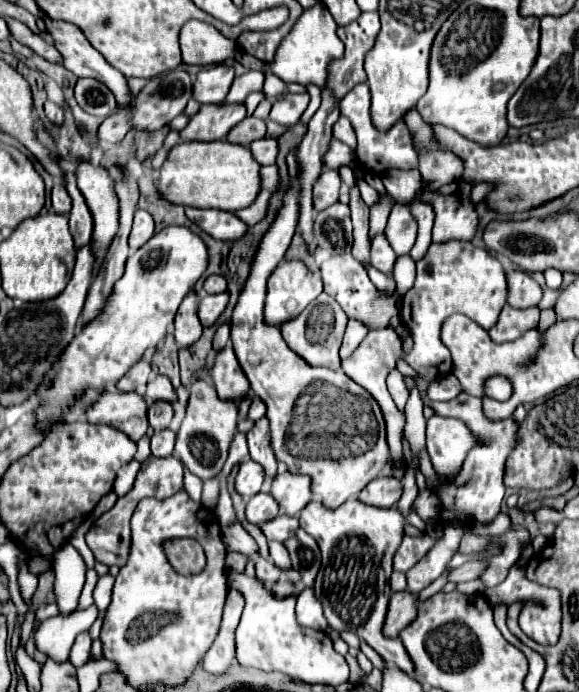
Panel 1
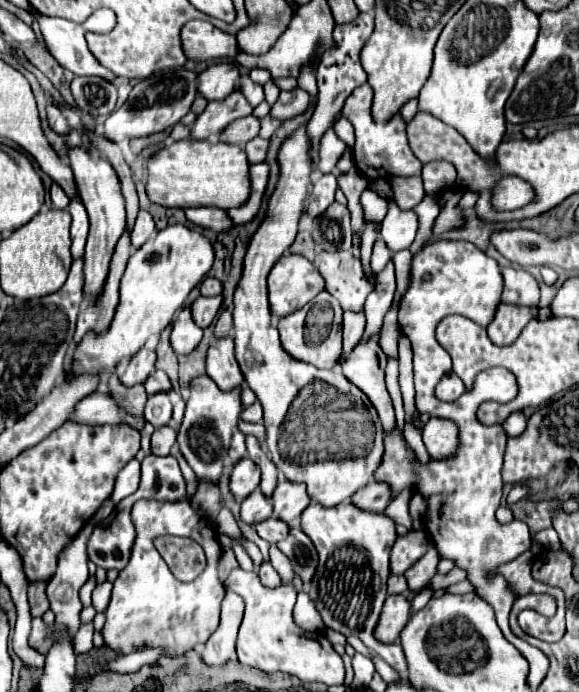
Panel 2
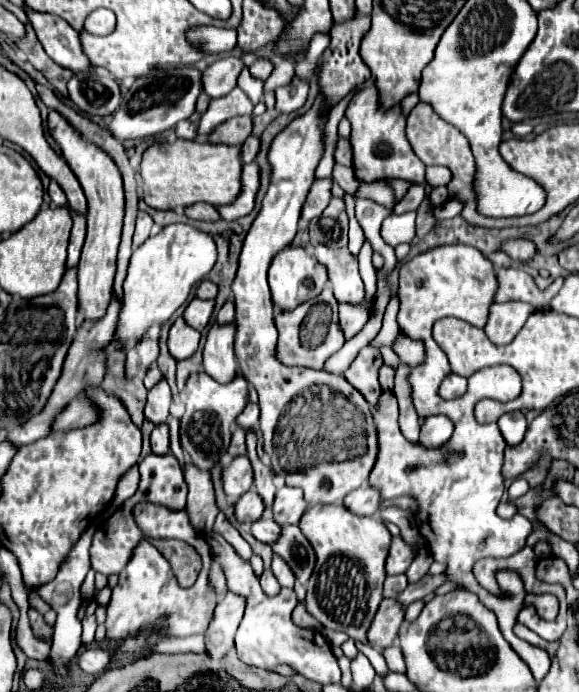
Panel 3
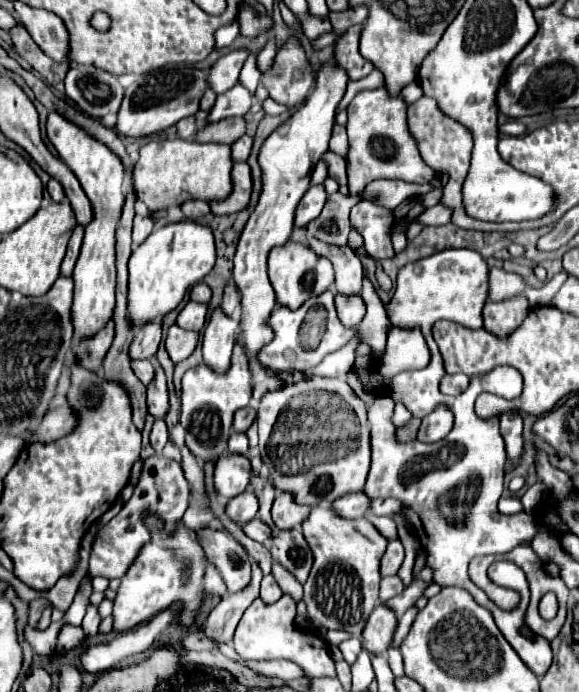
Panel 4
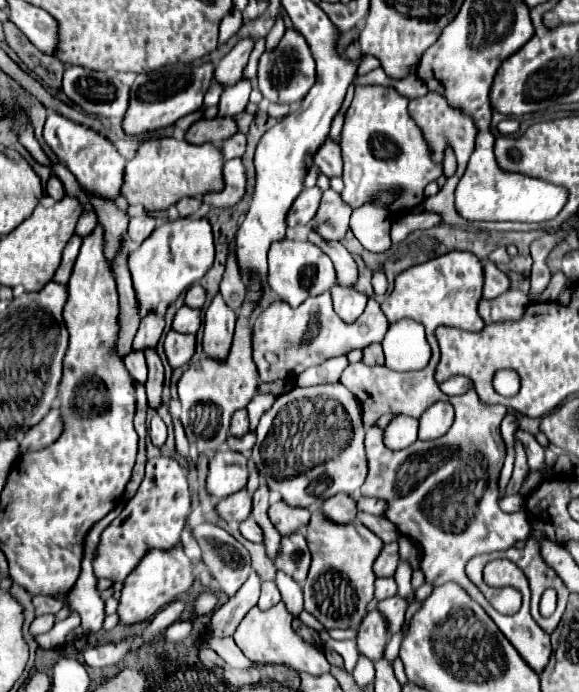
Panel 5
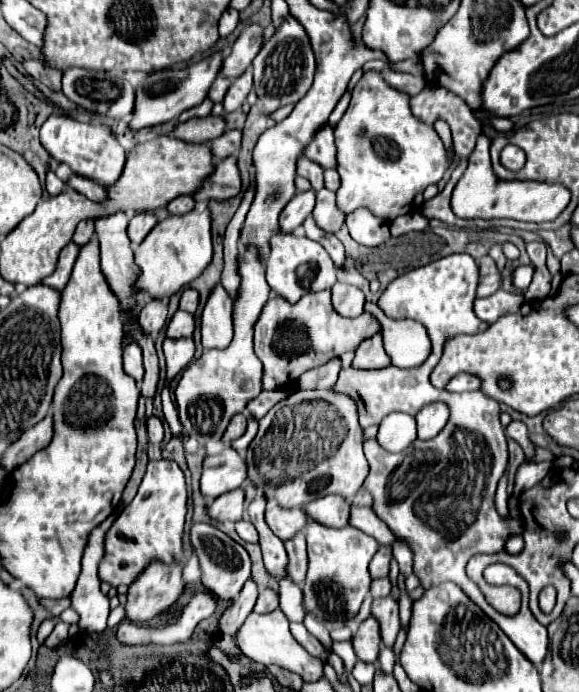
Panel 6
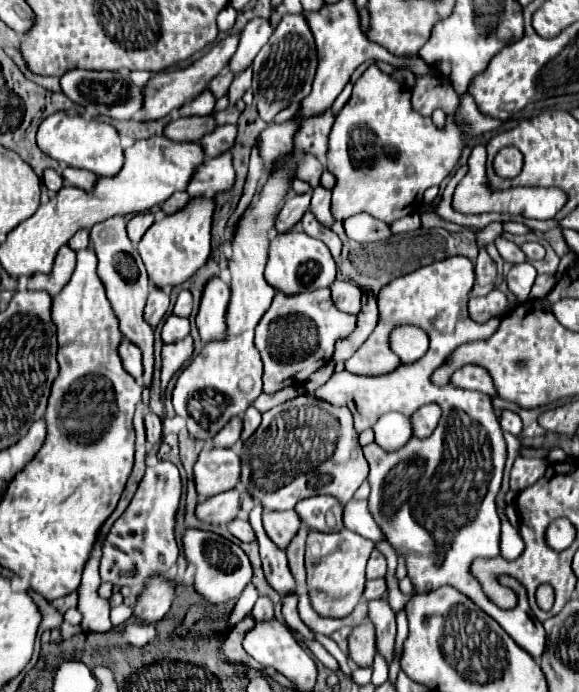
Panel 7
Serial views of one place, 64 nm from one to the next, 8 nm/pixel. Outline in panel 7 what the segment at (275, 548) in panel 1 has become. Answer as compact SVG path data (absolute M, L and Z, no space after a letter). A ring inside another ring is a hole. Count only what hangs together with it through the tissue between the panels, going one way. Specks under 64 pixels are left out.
M288 596L284 602L282 602L282 614L284 614L284 620L290 628L294 628L302 638L306 640L314 640L314 632L300 620L298 616L298 610L296 610L296 604L298 604L298 596Z

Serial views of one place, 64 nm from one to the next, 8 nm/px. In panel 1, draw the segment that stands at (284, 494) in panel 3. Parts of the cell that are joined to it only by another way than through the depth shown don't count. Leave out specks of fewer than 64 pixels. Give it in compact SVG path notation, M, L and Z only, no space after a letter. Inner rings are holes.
M282 472L272 480L270 494L276 498L280 510L286 516L298 516L300 510L310 502L310 478L302 474Z

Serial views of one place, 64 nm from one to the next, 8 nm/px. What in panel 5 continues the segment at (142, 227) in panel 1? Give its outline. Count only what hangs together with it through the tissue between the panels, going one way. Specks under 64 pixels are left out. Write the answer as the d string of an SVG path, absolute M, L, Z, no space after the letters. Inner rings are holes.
M142 214L142 216L136 216L136 218L130 218L130 224L128 224L128 238L134 246L140 246L150 234L152 230L156 228L156 220L150 216L150 214Z

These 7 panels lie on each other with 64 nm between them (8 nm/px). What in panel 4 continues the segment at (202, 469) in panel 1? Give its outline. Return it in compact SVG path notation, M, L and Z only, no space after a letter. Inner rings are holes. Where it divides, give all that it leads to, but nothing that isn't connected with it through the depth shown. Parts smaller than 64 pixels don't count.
M236 336L232 366L224 374L216 374L208 364L198 364L182 376L182 414L180 424L186 430L186 440L190 442L192 452L206 460L214 460L226 452L226 442L232 426L232 416L238 408L248 406L252 398L252 372L248 366L248 354L240 346L240 336Z

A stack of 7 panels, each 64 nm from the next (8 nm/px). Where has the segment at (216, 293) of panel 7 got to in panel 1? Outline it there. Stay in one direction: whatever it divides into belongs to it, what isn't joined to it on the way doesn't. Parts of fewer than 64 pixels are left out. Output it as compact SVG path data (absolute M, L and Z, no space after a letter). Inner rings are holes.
M226 344L224 348L216 350L210 376L212 376L212 382L214 382L220 398L224 398L224 400L238 402L250 390L250 382L248 382L248 378L244 378L240 364L236 362L232 344Z

